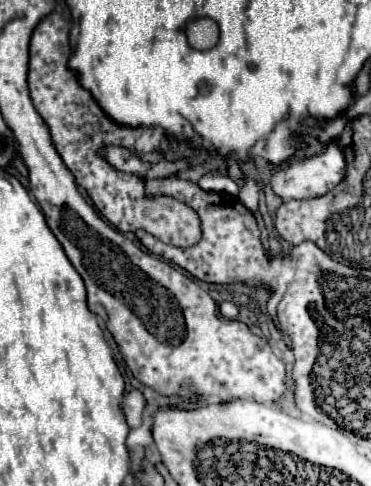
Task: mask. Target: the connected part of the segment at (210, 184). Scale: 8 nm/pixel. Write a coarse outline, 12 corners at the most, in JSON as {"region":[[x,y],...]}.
{"region":[[209,173],[199,179],[205,191],[237,197],[239,185],[221,173]]}

